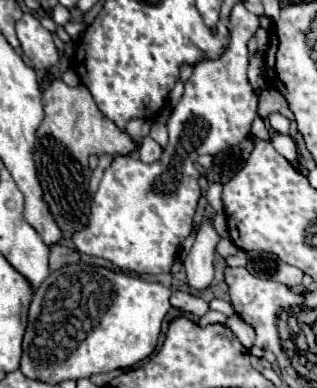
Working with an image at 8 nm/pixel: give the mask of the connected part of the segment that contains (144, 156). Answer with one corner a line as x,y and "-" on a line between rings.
147,137
147,139
143,139
143,145
139,147
139,159
143,163
155,163
161,157
161,151
163,151
161,145

